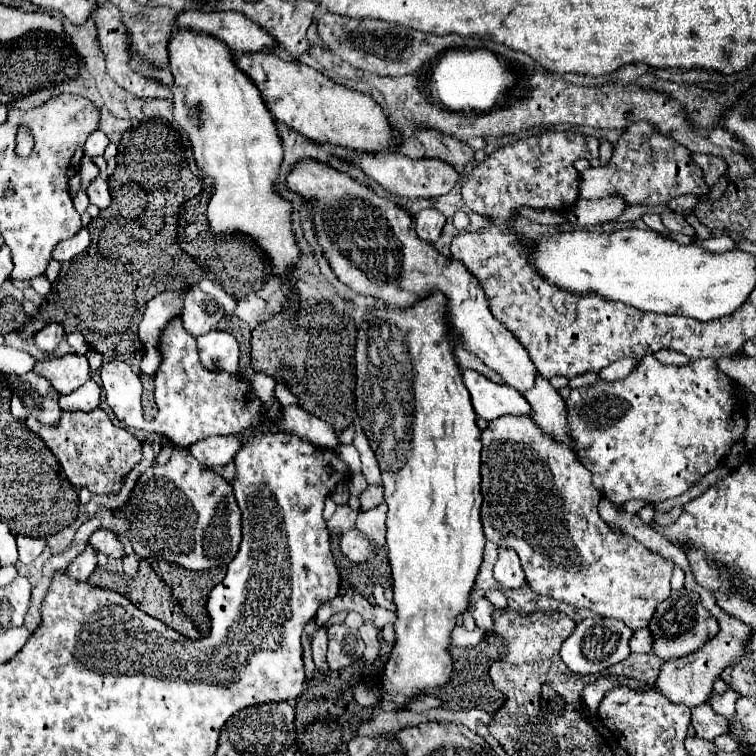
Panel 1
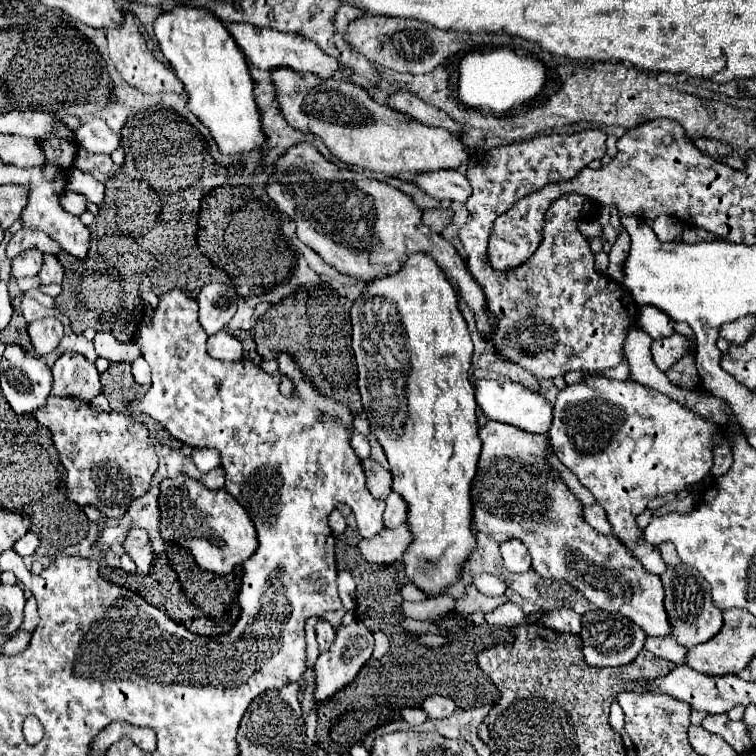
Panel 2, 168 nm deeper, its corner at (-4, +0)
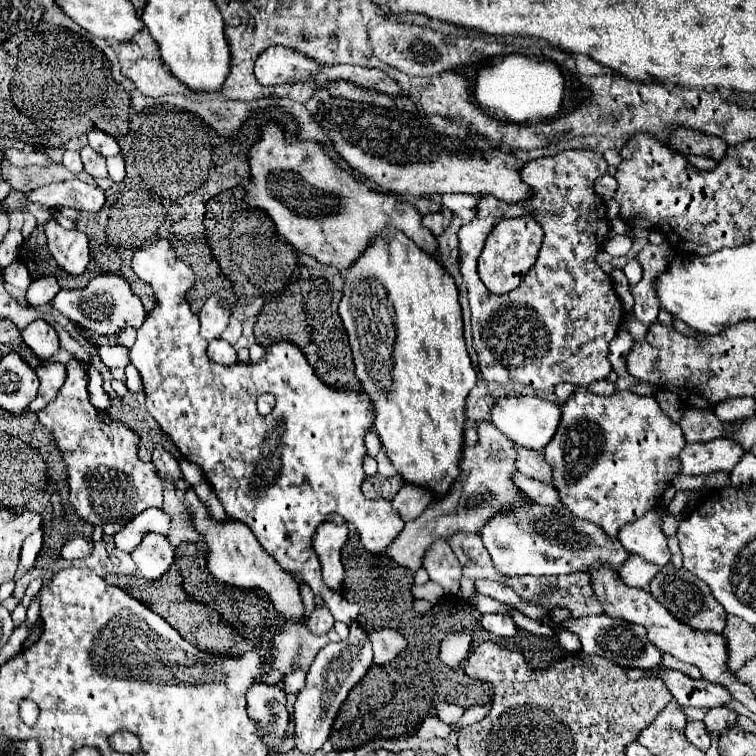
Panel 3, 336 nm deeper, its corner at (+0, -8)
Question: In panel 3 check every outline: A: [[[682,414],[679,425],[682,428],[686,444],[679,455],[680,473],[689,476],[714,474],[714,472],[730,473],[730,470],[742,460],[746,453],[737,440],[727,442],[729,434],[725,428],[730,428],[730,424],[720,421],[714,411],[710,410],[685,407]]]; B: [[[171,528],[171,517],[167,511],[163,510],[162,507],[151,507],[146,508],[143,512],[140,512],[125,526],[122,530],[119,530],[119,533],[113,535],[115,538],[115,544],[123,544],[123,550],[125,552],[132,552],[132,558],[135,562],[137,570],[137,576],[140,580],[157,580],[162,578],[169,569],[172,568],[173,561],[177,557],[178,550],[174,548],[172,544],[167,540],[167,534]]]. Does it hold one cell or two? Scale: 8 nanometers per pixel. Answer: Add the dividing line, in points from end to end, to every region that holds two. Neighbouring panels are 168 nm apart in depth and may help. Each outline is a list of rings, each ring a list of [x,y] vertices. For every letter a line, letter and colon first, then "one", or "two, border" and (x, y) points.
A: two, border (726, 436), (724, 435), (709, 441), (686, 443)
B: two, border (166, 537), (157, 531), (150, 531), (133, 548), (132, 552)

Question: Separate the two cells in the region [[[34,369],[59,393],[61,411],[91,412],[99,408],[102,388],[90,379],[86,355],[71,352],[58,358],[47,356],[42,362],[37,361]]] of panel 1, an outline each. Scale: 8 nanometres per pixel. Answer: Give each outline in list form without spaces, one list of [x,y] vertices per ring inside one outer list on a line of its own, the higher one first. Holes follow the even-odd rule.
[[[72,352],[58,358],[47,356],[42,362],[37,361],[34,369],[47,378],[56,392],[63,396],[74,392],[90,379],[87,356]]]
[[[92,379],[87,380],[80,388],[74,392],[60,395],[58,404],[61,411],[82,411],[91,412],[99,408],[99,398],[102,388]]]

